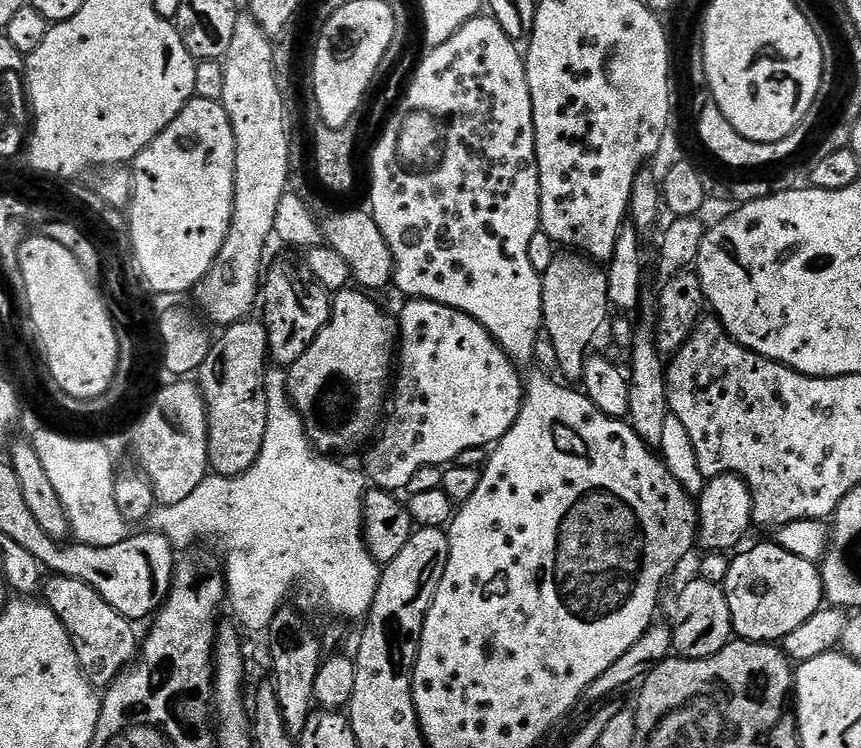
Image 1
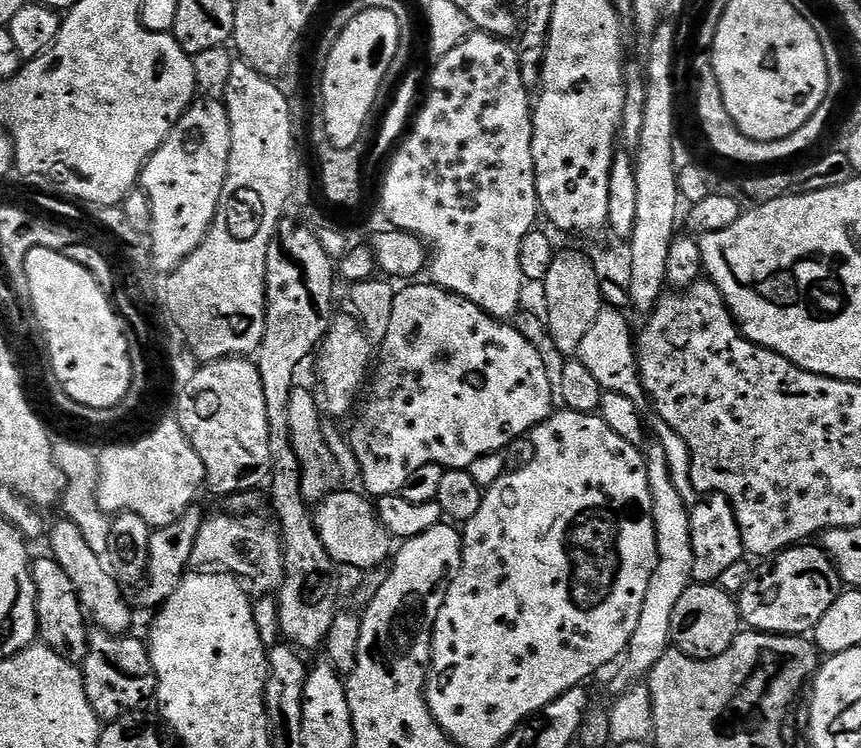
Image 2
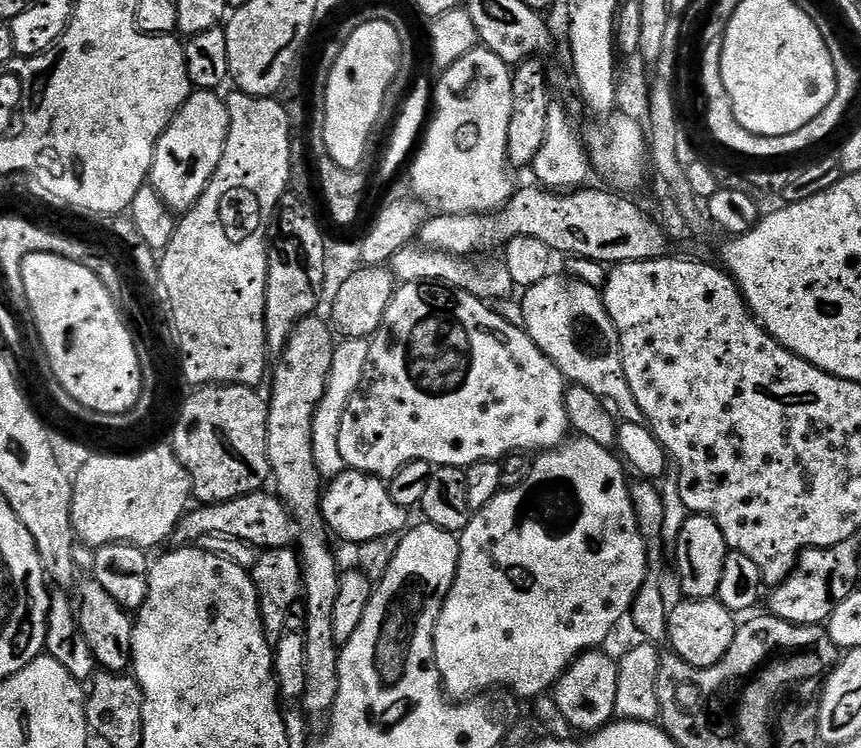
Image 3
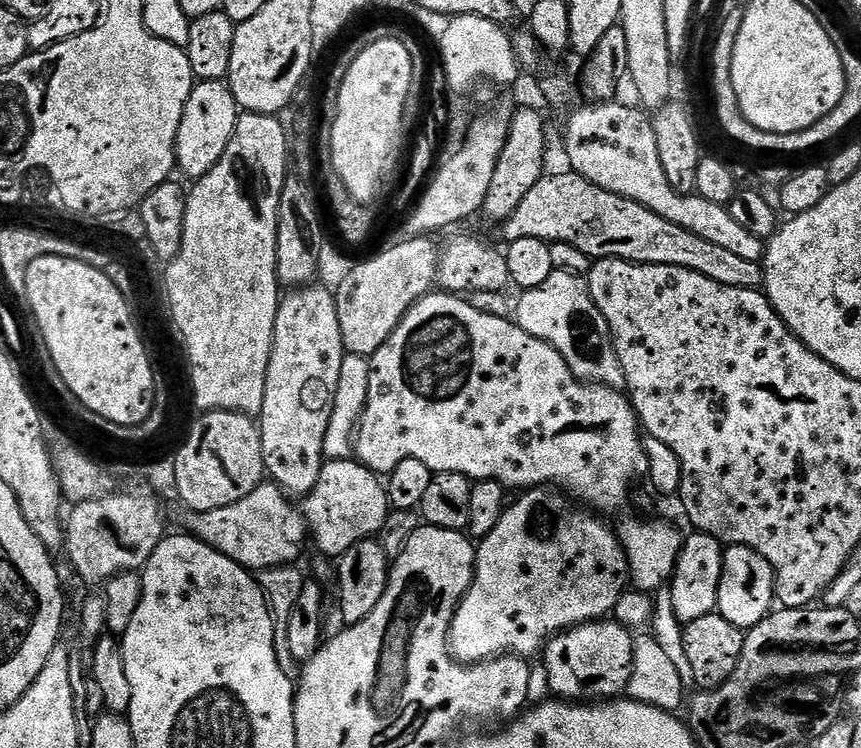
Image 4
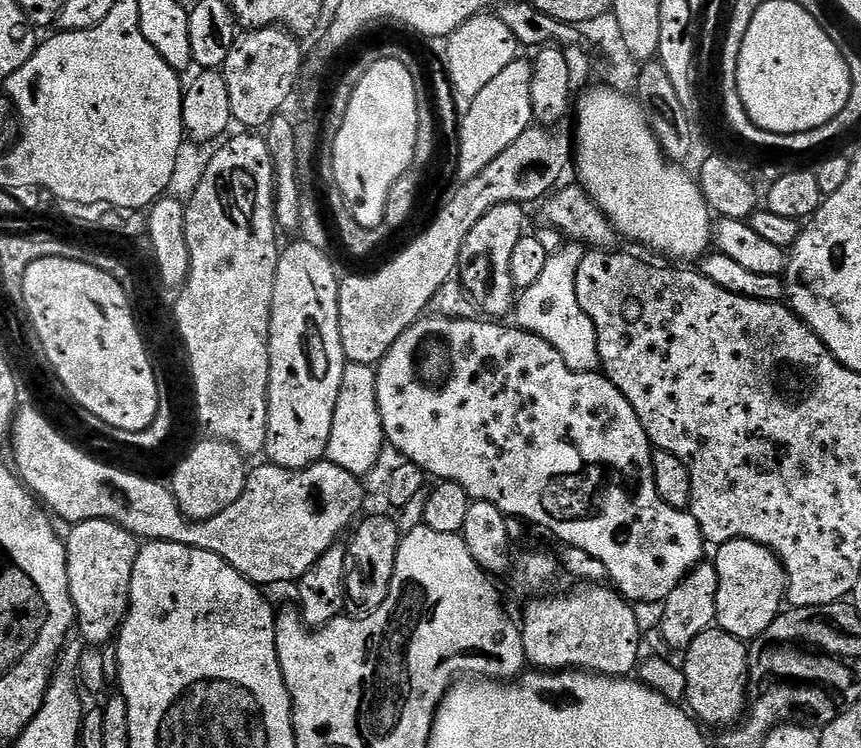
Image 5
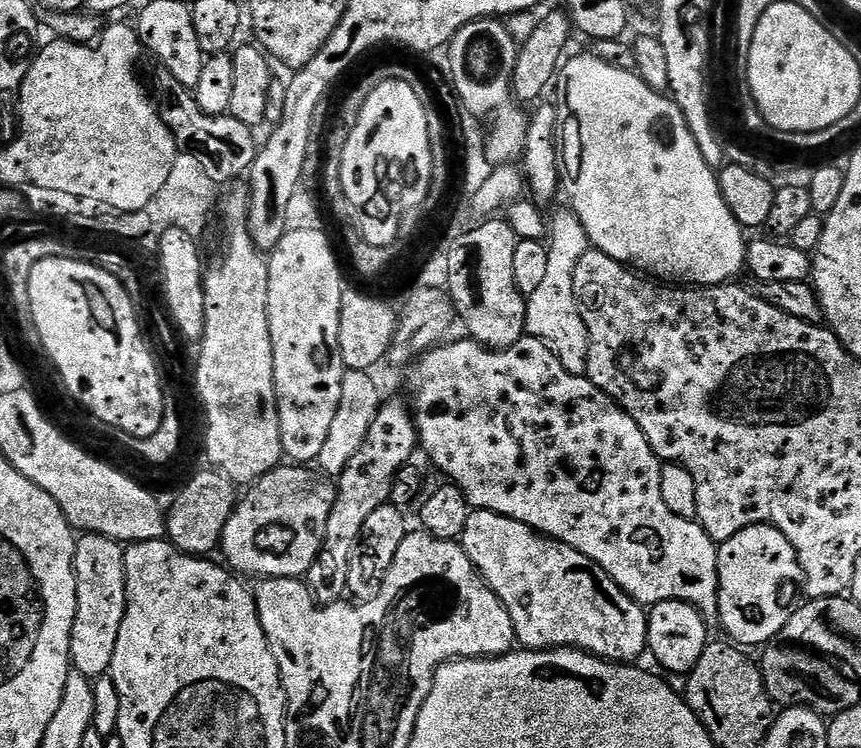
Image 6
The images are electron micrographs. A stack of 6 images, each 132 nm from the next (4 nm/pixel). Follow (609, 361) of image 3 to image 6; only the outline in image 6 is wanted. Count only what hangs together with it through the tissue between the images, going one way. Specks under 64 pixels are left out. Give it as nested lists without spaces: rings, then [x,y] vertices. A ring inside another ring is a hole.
[[[563,207],[547,217],[546,274],[538,290],[526,298],[527,335],[541,340],[570,374],[583,376],[588,371],[588,335],[586,322],[582,322],[582,314],[578,314],[578,302],[574,298],[574,266],[578,266],[582,254],[588,252],[590,245],[578,214],[571,207]]]

